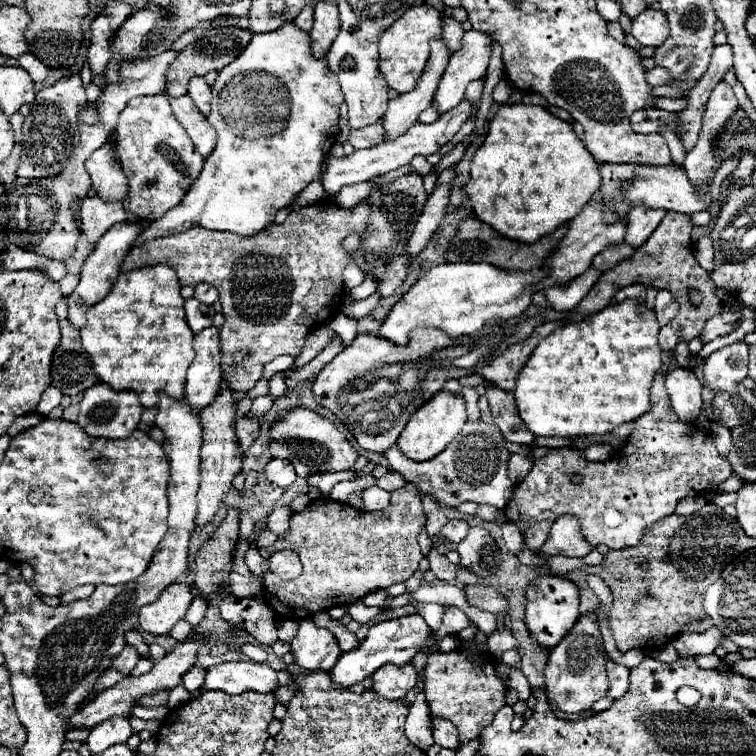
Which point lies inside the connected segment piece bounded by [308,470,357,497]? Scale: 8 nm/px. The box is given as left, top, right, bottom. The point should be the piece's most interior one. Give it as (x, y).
(324, 482)

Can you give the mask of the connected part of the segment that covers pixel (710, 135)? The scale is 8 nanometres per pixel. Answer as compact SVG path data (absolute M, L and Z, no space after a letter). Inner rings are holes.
M720 82L720 84L712 90L710 100L708 100L708 104L706 104L706 112L704 112L704 120L702 120L702 130L700 130L700 134L698 134L698 142L696 142L696 146L686 154L686 162L684 162L684 170L686 170L686 174L688 174L688 180L692 182L692 186L696 188L696 192L698 192L700 196L706 194L706 190L710 188L710 184L712 184L712 180L714 180L714 176L716 176L716 172L718 172L718 168L720 168L720 164L722 164L722 158L720 158L722 146L720 146L720 142L722 142L724 132L726 132L724 128L732 122L732 118L736 116L736 112L738 112L738 100L736 100L732 88L730 88L728 84L724 84L724 82Z

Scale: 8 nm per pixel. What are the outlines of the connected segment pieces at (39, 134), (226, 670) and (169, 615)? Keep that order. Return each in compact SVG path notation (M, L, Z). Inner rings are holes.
M80 74L64 76L56 80L52 86L44 86L36 100L30 104L30 114L24 120L24 140L22 140L22 156L20 166L16 170L16 176L24 178L44 178L58 174L60 168L66 166L68 156L74 152L78 142L78 122L76 122L76 110L84 106L86 94L80 80Z
M224 662L206 670L206 678L200 686L200 692L204 694L208 690L224 690L226 694L242 694L246 690L274 692L276 688L276 672L266 664Z
M172 584L154 604L140 610L140 628L150 634L168 634L178 620L184 618L192 602L192 588L188 584Z

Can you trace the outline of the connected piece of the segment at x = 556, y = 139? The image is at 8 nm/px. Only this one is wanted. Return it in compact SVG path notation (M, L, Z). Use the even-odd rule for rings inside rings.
M502 104L494 114L484 144L476 150L470 164L470 182L466 184L474 214L490 224L498 234L520 242L534 242L550 234L560 224L572 220L600 188L596 160L574 134L572 126L556 118L548 108L532 104Z

